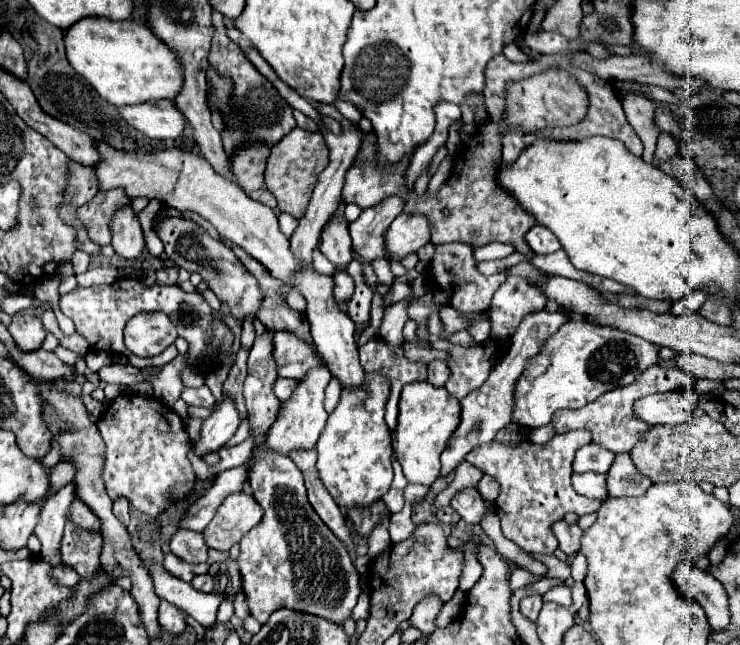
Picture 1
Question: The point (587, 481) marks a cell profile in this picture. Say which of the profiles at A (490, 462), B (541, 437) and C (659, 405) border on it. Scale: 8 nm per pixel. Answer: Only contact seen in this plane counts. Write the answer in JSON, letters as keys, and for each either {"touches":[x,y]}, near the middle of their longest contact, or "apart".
{"A":{"touches":[582,494]},"B":"apart","C":"apart"}

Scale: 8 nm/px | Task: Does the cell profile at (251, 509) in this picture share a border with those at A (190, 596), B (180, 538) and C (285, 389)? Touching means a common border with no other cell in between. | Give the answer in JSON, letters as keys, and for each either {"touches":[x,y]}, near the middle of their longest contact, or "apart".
{"A":"apart","B":{"touches":[204,541]},"C":"apart"}

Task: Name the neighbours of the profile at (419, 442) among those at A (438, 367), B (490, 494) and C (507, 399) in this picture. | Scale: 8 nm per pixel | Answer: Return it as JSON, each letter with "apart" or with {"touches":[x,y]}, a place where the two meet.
{"A":{"touches":[433,384]},"B":"apart","C":{"touches":[450,437]}}

